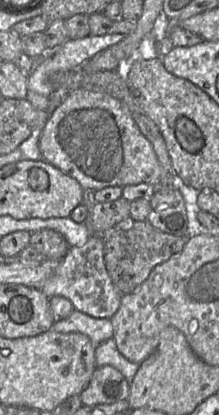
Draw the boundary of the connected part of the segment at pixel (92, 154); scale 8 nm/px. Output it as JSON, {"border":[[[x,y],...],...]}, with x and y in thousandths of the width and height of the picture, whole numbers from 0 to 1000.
{"border":[[[461,219],[311,222],[228,272],[178,354],[205,388],[347,431],[388,460],[639,441],[731,448],[735,400],[694,347],[644,320],[589,263]]]}

